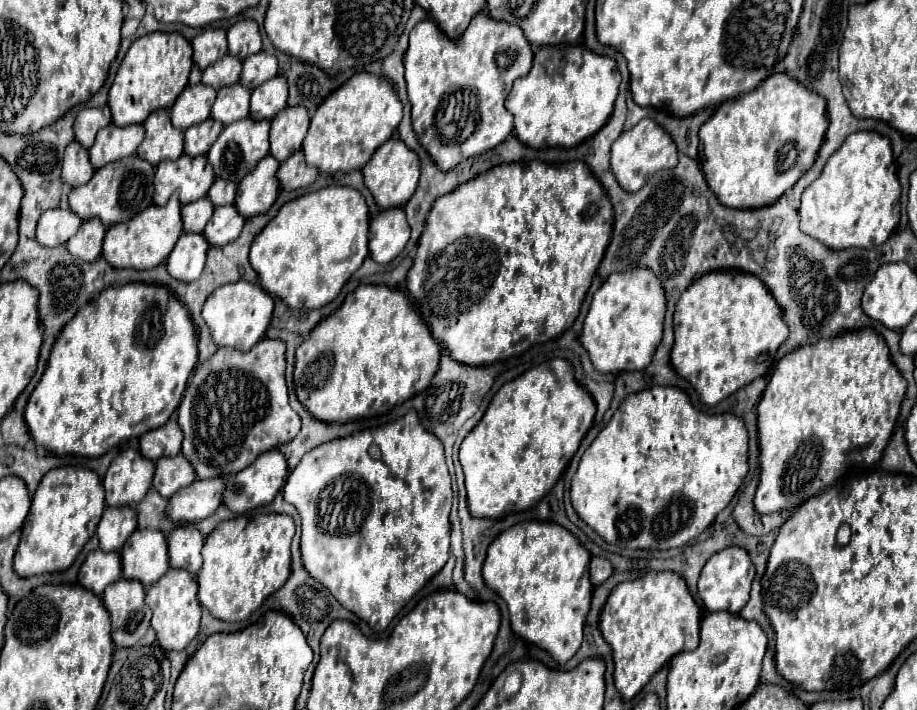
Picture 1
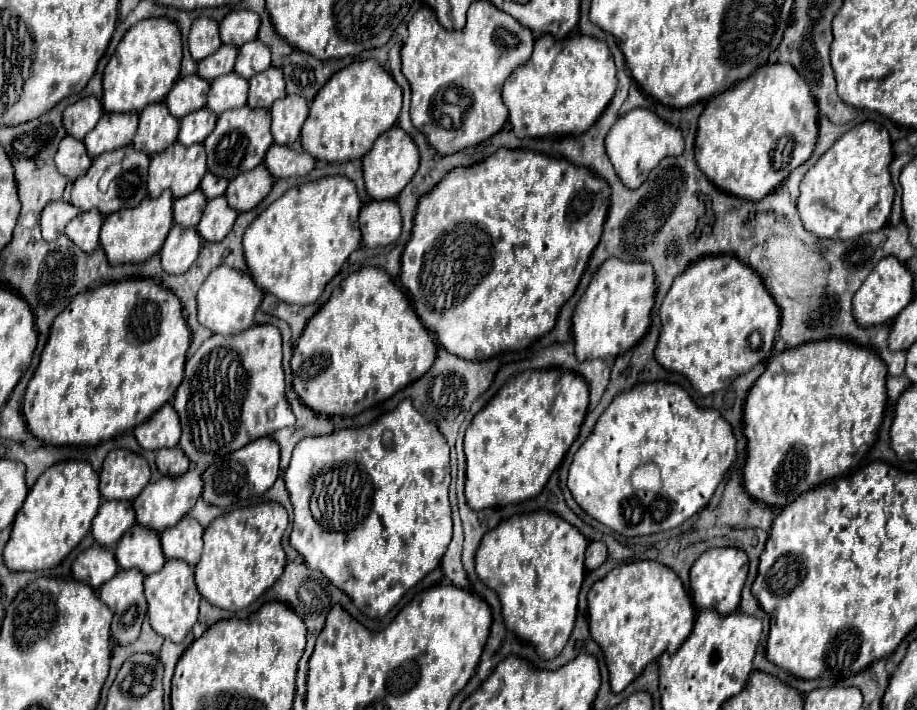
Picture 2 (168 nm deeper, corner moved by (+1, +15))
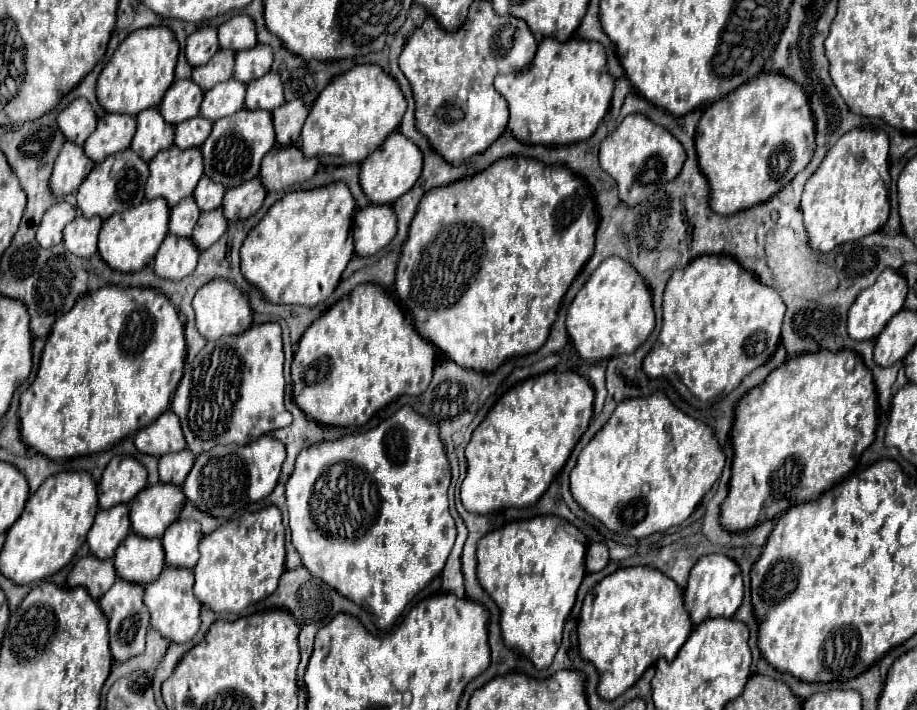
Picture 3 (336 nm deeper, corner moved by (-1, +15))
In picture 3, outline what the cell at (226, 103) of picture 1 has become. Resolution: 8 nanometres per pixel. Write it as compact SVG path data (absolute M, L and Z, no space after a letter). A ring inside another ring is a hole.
M231 78L223 84L217 84L215 88L205 92L203 104L201 104L201 114L207 120L219 120L223 116L229 116L245 106L245 84Z

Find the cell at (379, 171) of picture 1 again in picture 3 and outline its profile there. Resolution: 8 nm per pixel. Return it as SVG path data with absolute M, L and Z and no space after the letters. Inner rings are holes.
M399 130L391 132L391 136L387 136L387 140L371 154L367 156L367 160L361 164L361 188L365 192L365 196L373 202L373 204L393 204L399 196L403 196L419 178L421 174L421 164L423 164L423 154L421 150L413 144L413 140L409 140L407 136L403 136Z

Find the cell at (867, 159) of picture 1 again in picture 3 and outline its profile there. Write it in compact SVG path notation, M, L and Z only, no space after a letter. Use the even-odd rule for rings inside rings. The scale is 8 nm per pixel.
M855 128L843 134L805 182L801 212L809 244L819 252L829 252L843 242L881 230L889 218L889 182L887 134L869 128Z

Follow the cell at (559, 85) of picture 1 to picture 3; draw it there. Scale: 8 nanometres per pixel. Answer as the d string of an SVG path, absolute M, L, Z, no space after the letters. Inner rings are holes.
M545 38L539 44L539 50L537 50L533 62L527 68L523 68L521 72L497 76L495 88L509 104L511 118L509 118L507 128L511 130L511 134L525 144L545 144L547 146L547 144L575 144L575 142L589 140L611 106L613 82L615 80L607 68L605 48L599 42L591 42L591 40L583 40L583 38L571 38L567 42L557 42L551 38Z

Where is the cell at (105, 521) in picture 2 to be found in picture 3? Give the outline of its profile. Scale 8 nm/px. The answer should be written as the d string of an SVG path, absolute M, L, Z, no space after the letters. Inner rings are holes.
M117 504L115 508L99 510L87 534L91 554L99 558L113 558L115 548L129 534L129 530L129 504Z

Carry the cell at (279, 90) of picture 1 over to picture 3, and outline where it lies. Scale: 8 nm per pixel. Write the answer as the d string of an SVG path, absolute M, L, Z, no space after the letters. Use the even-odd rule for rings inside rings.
M267 72L261 78L255 78L247 84L247 98L245 98L245 108L249 110L275 110L285 102L283 96L283 84L279 80L277 72Z

